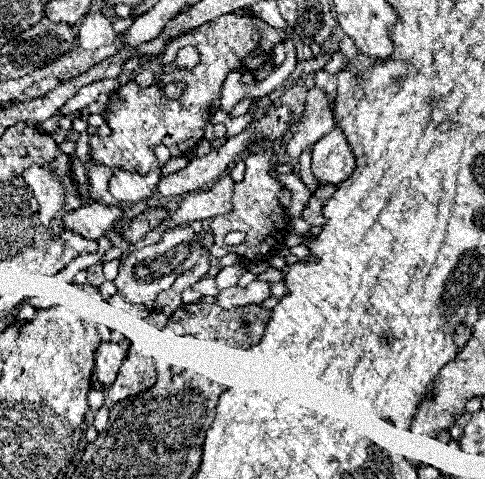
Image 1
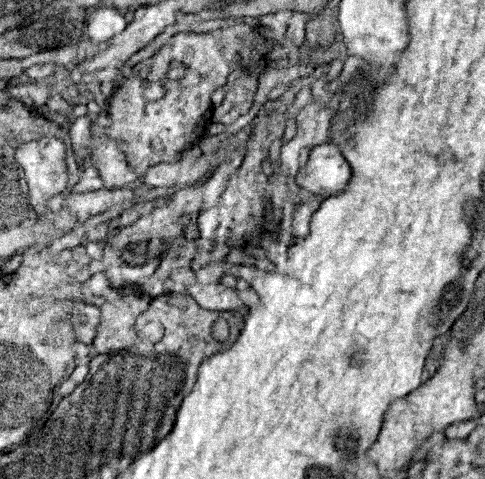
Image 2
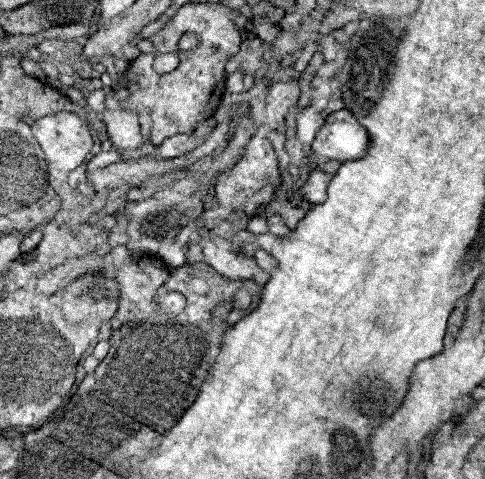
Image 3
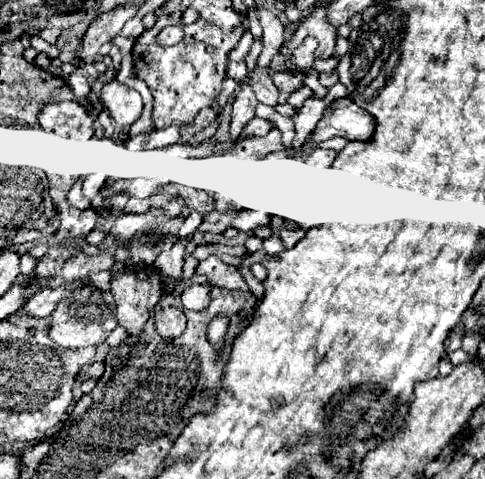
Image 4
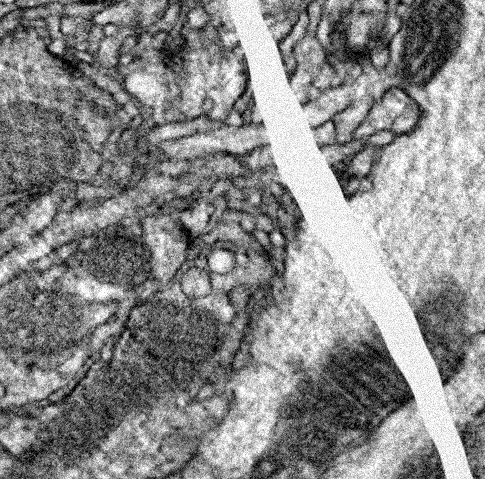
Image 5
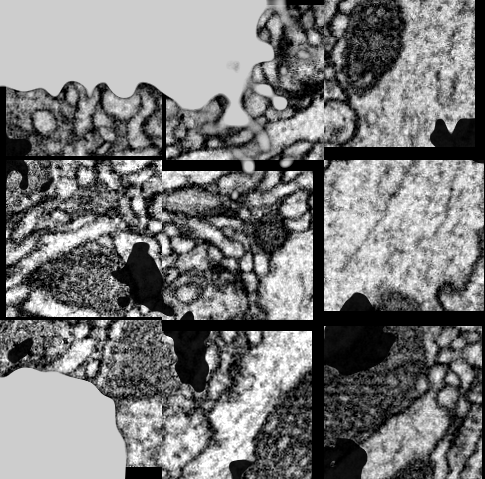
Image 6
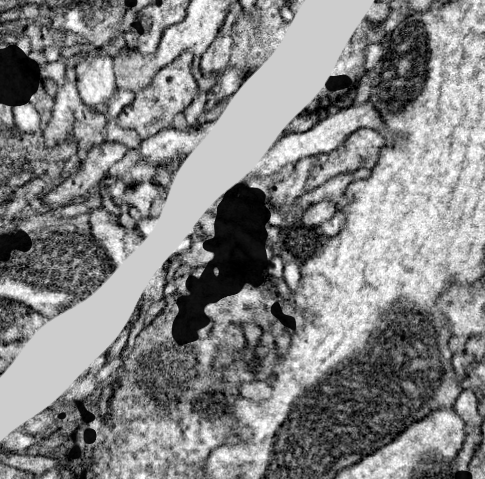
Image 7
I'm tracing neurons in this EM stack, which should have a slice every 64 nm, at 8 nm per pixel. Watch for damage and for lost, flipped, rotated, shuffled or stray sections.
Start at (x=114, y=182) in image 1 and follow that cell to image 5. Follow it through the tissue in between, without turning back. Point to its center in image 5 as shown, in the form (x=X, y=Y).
(x=151, y=90)

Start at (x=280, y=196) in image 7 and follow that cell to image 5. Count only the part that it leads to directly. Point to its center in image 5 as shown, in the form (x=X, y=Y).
(x=353, y=117)

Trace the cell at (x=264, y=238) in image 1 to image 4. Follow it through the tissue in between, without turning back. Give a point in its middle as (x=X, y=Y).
(x=250, y=152)

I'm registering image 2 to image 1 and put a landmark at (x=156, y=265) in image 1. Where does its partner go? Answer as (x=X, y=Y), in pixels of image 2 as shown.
(x=141, y=250)

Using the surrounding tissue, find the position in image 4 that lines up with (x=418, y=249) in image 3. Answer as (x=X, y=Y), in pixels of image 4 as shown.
(x=415, y=264)

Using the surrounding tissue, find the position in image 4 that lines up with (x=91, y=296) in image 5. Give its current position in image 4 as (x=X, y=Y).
(x=66, y=343)

